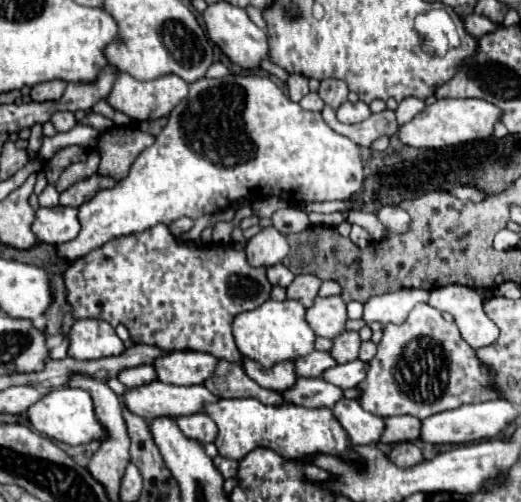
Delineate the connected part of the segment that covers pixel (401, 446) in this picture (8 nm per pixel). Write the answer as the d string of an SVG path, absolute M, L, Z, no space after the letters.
M397 442L389 452L389 460L399 468L409 468L423 462L423 456L415 442Z

